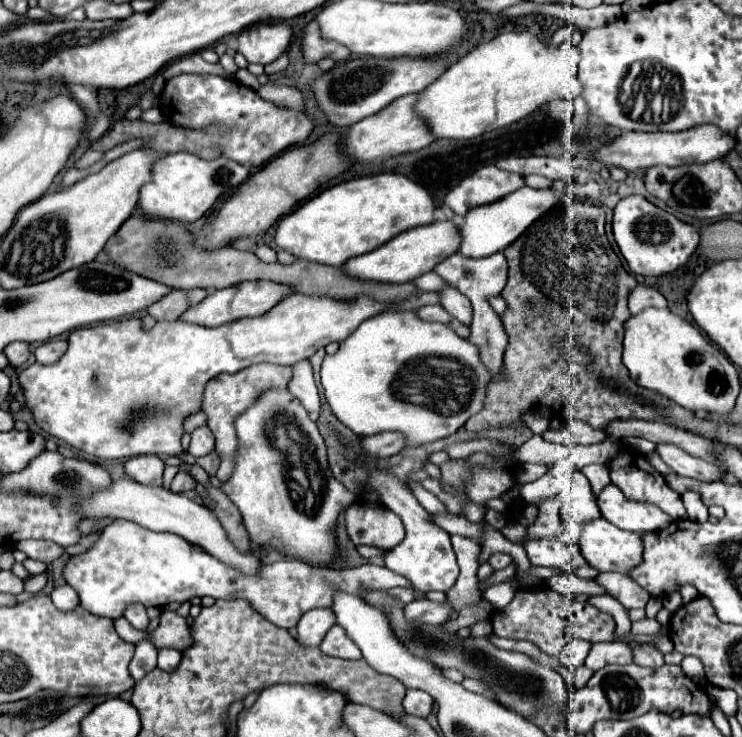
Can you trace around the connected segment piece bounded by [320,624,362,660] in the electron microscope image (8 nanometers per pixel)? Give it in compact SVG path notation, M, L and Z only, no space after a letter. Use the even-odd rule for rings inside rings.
M332 626L332 630L328 630L328 634L324 636L320 650L328 656L336 656L336 658L348 658L348 660L358 660L362 658L360 648L354 646L354 642L348 638L348 634L344 632L342 626Z

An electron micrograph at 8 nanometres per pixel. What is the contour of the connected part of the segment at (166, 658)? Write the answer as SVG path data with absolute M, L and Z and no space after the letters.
M160 648L160 650L158 650L158 668L164 670L164 672L172 672L172 670L178 666L180 658L182 658L180 650Z

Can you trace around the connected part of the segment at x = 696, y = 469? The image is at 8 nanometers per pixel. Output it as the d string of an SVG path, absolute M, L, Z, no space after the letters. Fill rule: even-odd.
M660 444L658 446L658 454L662 456L662 460L680 476L688 476L688 478L696 478L696 480L702 480L702 482L714 482L714 480L722 480L724 472L710 464L710 462L704 462L696 456L690 456L686 454L684 450L680 450L678 446L672 446L672 444Z

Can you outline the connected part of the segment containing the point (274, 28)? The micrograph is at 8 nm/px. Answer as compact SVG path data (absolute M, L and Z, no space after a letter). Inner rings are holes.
M260 22L238 34L238 52L254 64L270 64L286 52L292 30L284 22Z

